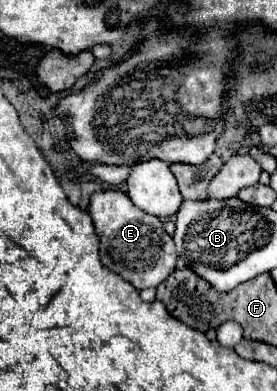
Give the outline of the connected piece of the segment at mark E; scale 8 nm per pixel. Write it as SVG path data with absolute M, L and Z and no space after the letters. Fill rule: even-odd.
M107 190L91 196L89 216L99 236L101 262L123 280L131 282L137 290L159 286L173 270L177 262L177 250L173 238L165 232L163 222L137 208L129 196L121 190Z

